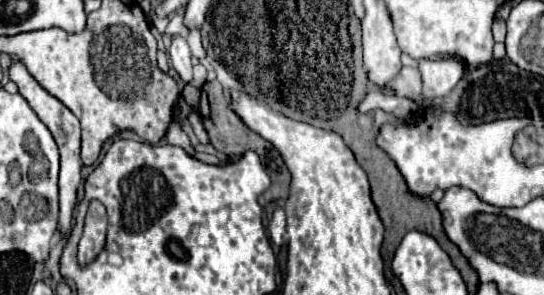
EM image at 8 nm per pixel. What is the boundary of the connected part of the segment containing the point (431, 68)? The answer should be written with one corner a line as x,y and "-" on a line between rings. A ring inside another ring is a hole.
421,59
419,71
423,77
421,99
427,99
447,95
467,69
459,59

